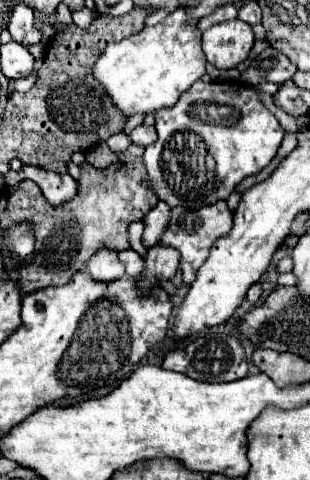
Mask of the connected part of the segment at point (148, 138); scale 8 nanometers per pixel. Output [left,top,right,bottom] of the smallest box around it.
[130,125,156,147]

